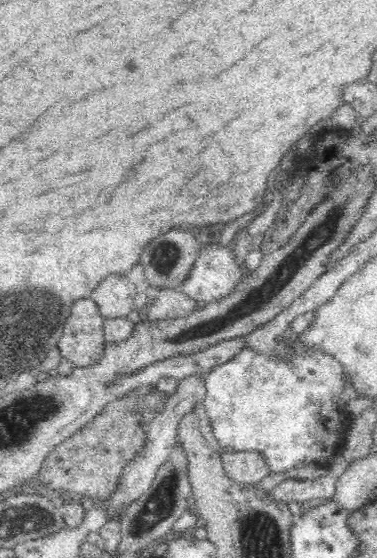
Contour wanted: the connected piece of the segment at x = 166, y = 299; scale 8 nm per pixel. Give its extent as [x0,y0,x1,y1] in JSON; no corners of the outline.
[142,289,198,321]

